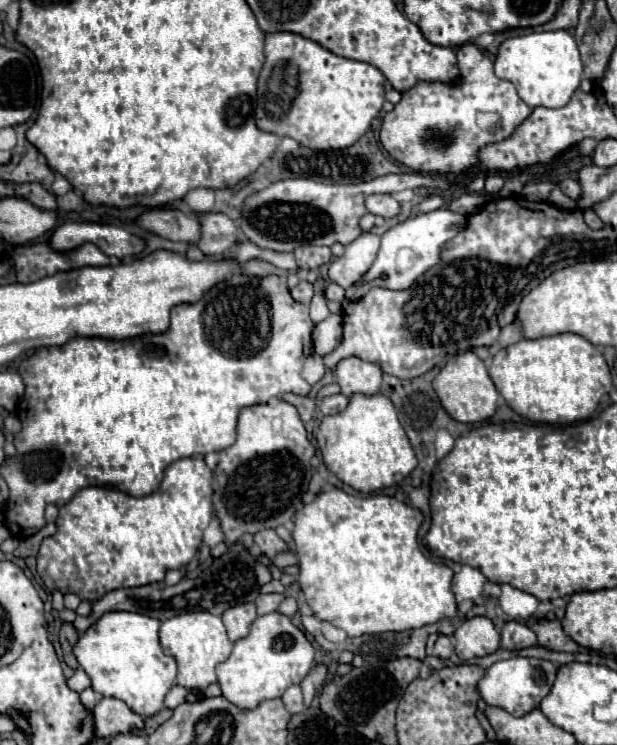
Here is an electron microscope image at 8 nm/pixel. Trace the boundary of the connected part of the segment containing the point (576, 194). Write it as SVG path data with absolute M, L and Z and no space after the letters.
M572 178L562 180L562 192L564 192L568 198L578 200L578 198L580 198L580 184L578 184L576 180L572 180Z

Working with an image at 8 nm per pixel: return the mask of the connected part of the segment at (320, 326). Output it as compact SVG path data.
M330 314L328 318L319 322L312 330L314 352L326 356L340 344L342 338L343 319L341 314Z

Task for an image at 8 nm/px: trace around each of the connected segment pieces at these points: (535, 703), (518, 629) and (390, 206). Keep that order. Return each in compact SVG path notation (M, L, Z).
M508 658L508 660L498 660L494 662L484 678L478 682L478 694L488 706L498 706L512 716L524 716L532 710L536 710L552 690L552 684L556 680L556 666L550 660L542 658Z
M520 622L504 624L500 649L522 650L522 648L530 648L530 646L536 646L536 634L528 626L524 626Z
M372 194L366 200L366 210L382 218L394 218L400 214L400 204L390 194Z

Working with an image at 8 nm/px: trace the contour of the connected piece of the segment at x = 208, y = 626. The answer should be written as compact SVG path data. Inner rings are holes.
M184 612L174 616L172 620L162 622L160 626L160 644L164 652L176 658L178 662L178 678L176 684L188 690L206 690L216 682L216 664L224 662L232 652L232 642L226 634L220 616L212 616L210 612Z

